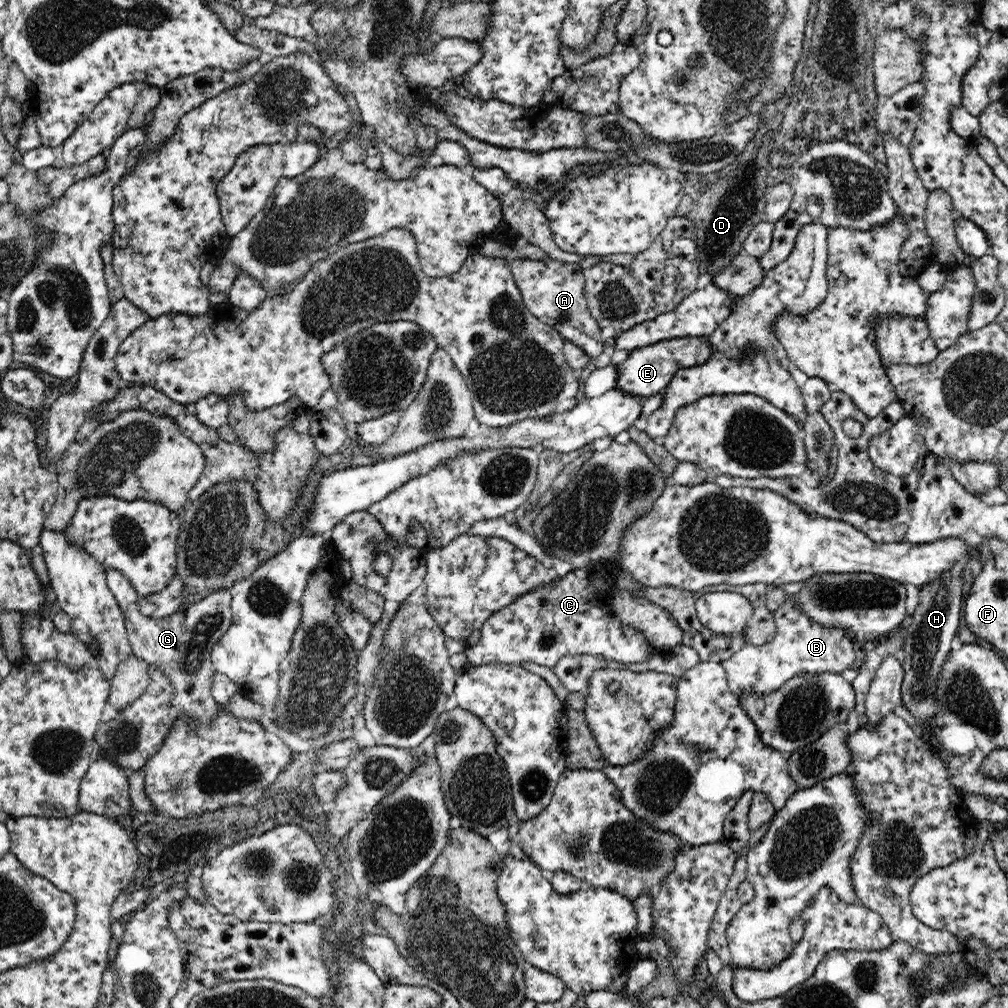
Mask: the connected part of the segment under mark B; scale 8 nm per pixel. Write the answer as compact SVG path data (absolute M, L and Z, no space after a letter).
M788 601L783 602L774 617L777 633L772 642L756 646L750 641L745 641L739 652L721 662L727 674L729 689L734 694L740 694L742 690L768 694L772 690L778 690L786 680L794 678L800 672L842 673L854 664L856 656L852 646L853 640L846 635L846 631L822 627Z

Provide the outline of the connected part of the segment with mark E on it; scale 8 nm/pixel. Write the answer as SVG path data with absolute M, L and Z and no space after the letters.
M701 337L671 338L634 349L629 352L624 362L615 365L617 382L614 390L640 398L662 394L676 370L698 366L706 362L708 356L710 356L710 345L707 338Z

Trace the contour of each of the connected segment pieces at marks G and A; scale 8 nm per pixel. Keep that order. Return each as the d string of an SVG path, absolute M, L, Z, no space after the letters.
M112 568L107 569L105 573L107 585L125 614L125 627L133 649L132 655L147 663L157 664L157 667L169 676L175 687L175 695L171 702L174 719L180 714L189 714L195 716L195 722L208 724L219 706L211 695L213 676L217 673L211 653L232 622L232 597L229 589L210 593L206 598L191 603L188 610L181 608L168 617L153 618L144 616L139 611L138 601L141 597L123 572Z
M548 257L542 260L519 258L509 260L509 267L522 301L534 317L555 328L564 339L582 348L588 356L597 357L602 352L601 326L588 308L585 275L580 263L564 263Z

